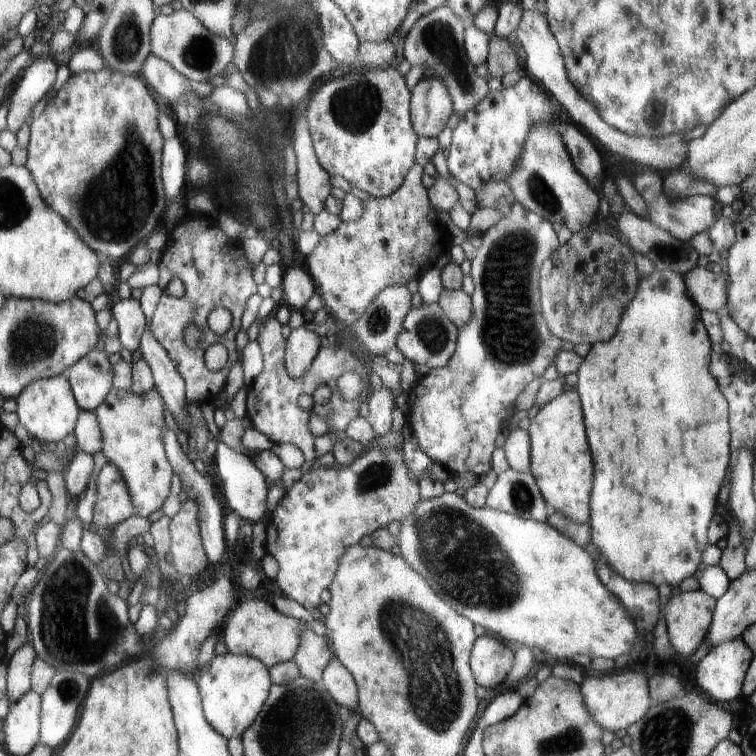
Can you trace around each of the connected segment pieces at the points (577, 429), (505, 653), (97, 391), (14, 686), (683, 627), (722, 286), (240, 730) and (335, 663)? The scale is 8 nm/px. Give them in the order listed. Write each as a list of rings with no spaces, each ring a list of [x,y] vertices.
[[[567,388],[554,400],[538,410],[528,426],[532,442],[532,474],[536,477],[540,492],[554,511],[563,514],[576,524],[588,522],[590,516],[590,490],[594,480],[590,446],[586,440],[582,406],[576,390]]]
[[[490,634],[480,636],[470,658],[472,672],[480,686],[484,686],[490,694],[497,691],[510,675],[512,658],[515,658],[512,650],[490,638]]]
[[[96,349],[68,370],[67,375],[72,388],[84,411],[98,412],[100,406],[106,402],[108,395],[115,390],[115,364],[112,364],[108,357],[106,350]]]
[[[25,644],[18,649],[9,670],[9,697],[11,710],[33,690],[35,660],[39,657],[33,644]]]
[[[676,589],[664,602],[664,616],[671,645],[678,654],[688,658],[702,644],[702,641],[707,638],[714,620],[717,601],[700,589],[688,592]]]
[[[696,266],[684,275],[687,291],[699,307],[717,313],[726,308],[728,280],[727,274],[715,274],[713,267]]]
[[[230,652],[215,655],[201,670],[199,676],[204,712],[208,722],[227,740],[241,737],[253,725],[264,706],[264,701],[268,698],[268,690],[273,685],[270,677],[265,664],[258,658]]]
[[[331,658],[323,670],[322,684],[348,712],[359,708],[359,687],[352,673],[337,659]]]

